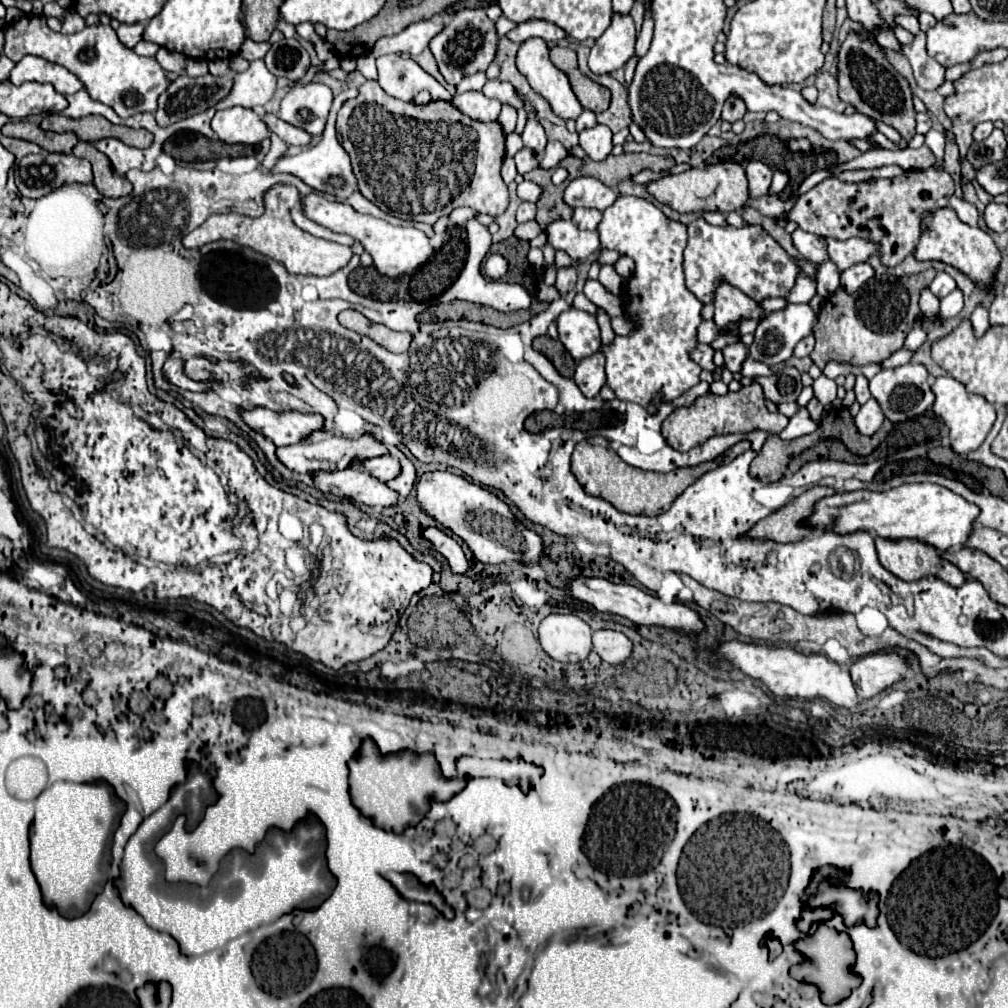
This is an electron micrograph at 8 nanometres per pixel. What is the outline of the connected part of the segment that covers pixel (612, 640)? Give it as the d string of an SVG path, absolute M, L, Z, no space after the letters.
M595 630L593 632L593 650L609 664L621 664L631 654L631 640L623 632L615 630Z

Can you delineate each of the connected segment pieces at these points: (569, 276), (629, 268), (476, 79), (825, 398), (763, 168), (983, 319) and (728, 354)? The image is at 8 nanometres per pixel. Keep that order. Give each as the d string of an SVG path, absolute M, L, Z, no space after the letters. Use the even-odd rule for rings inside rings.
M567 266L567 268L559 268L555 286L559 288L561 296L565 296L569 290L573 290L573 288L575 288L575 280L577 280L577 276L575 276L575 268L573 268L573 266Z
M621 255L619 260L614 264L614 267L621 277L627 279L632 274L635 263L630 257Z
M479 72L479 74L473 74L473 76L464 78L457 85L457 94L462 94L467 91L481 91L485 79L485 72Z
M819 376L813 382L813 392L819 398L819 402L829 410L831 402L837 398L837 384L835 384L835 380L831 380L827 376Z
M751 160L747 164L747 178L749 178L749 192L751 196L763 196L769 192L771 186L771 168L759 160Z
M979 304L975 308L975 312L971 314L971 324L973 324L973 330L977 332L977 336L981 336L989 328L989 314L987 312L989 310L983 304Z
M737 342L737 344L731 344L723 350L723 356L725 356L725 366L731 370L731 372L739 372L741 370L741 364L745 362L747 358L747 346L743 342Z

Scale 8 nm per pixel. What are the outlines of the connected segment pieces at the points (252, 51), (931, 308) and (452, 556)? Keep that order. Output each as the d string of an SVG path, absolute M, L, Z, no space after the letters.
M245 40L243 46L241 46L239 56L243 56L243 58L249 60L249 62L261 60L261 58L265 58L265 54L269 52L269 48L271 48L269 42L253 42L253 40Z
M925 288L921 292L921 298L919 298L919 308L921 308L921 314L929 320L937 320L937 310L939 310L939 298L929 290Z
M435 526L423 530L423 536L427 540L431 540L433 548L447 558L447 562L449 562L449 566L451 566L451 570L455 574L465 574L469 570L469 560L467 560L465 552L463 552L461 544L453 536L445 534L443 530L439 530Z

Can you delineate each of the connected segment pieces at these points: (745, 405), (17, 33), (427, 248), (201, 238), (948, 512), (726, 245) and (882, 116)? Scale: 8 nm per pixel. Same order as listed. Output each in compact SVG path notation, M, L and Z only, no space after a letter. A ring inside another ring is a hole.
M755 382L739 392L729 392L725 396L699 396L691 406L675 408L673 414L669 414L661 426L661 434L667 440L667 444L679 452L687 452L689 448L703 444L711 436L719 434L735 434L735 432L753 432L753 430L765 430L769 434L779 434L787 426L787 416L779 412L769 412L765 406L763 388Z
M25 14L5 28L5 56L13 62L19 62L25 54L41 56L49 62L65 66L85 84L85 90L89 96L93 96L93 100L111 106L121 118L129 118L139 112L155 112L157 98L169 86L165 70L157 64L155 58L137 56L133 50L119 42L111 26L103 24L85 26L75 34L61 34L47 26L45 16Z
M313 192L309 196L305 196L305 214L309 220L333 230L333 232L341 232L341 234L349 234L355 240L359 240L365 250L373 256L375 268L391 278L403 276L403 274L411 274L413 270L417 270L421 264L425 264L431 254L435 252L427 234L417 230L417 228L403 228L403 226L393 226L381 218L373 218L373 216L365 216L359 214L353 206L345 204L345 202L329 202L325 200L325 196Z
M277 184L265 194L265 214L261 218L249 218L243 214L233 214L233 212L213 214L199 228L195 228L193 232L189 232L183 238L183 246L185 248L199 248L203 244L215 242L215 240L233 240L237 244L249 246L249 248L285 264L289 274L329 276L329 274L337 272L339 268L343 268L351 260L353 252L349 246L341 246L337 242L315 238L315 236L303 232L301 228L297 228L295 222L291 220L291 214L289 214L289 210L297 202L297 198L299 198L299 192L293 186Z
M931 482L901 484L887 492L855 490L827 496L815 504L813 516L807 524L813 528L831 528L833 532L857 532L869 530L883 538L915 538L933 544L937 550L949 550L953 546L965 546L973 532L973 522L979 516L979 508L959 494Z
M703 218L689 224L689 242L685 248L685 286L693 290L705 304L713 302L713 288L717 280L729 280L729 284L741 288L749 298L763 300L771 296L785 296L801 268L793 264L793 258L757 224L735 226L711 226Z
M849 34L839 50L839 96L843 102L857 108L857 112L893 126L905 140L915 136L913 94L907 80L885 60L873 38Z

